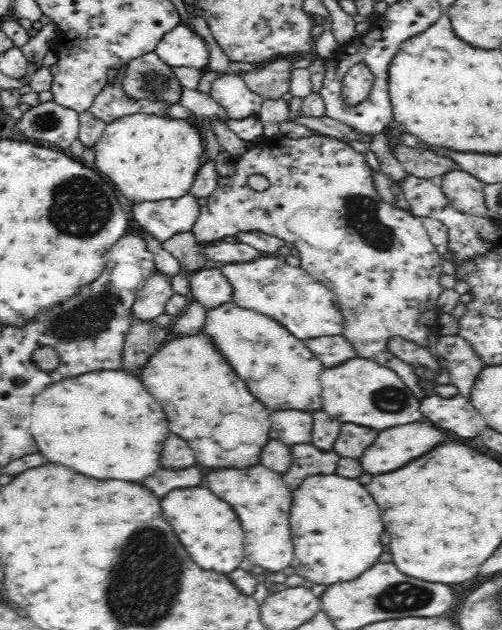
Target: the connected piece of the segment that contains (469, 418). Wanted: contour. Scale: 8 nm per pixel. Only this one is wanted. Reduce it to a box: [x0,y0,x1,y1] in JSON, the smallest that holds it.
[420,394,486,438]

